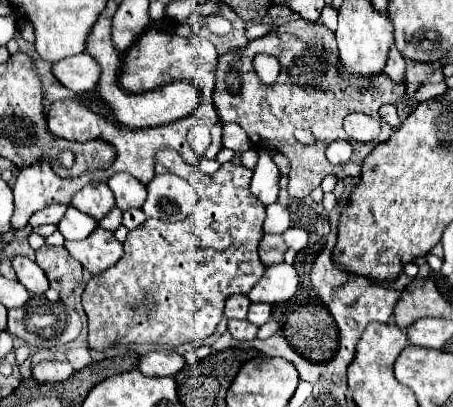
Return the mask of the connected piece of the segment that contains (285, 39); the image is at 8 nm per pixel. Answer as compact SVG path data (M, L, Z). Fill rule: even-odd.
M302 20L302 30L308 34L302 36L302 32L298 36L284 32L284 30L272 30L268 36L256 38L252 42L246 44L246 48L242 48L240 52L228 52L228 54L220 54L218 56L218 64L216 64L216 86L214 86L214 106L218 110L218 116L222 120L222 124L228 122L236 122L244 128L244 132L248 134L248 138L252 140L252 146L256 150L264 148L264 150L278 150L284 156L288 156L292 168L290 168L290 182L288 182L288 192L290 196L296 198L304 198L308 196L314 188L320 186L322 178L328 174L338 174L338 178L360 178L360 168L362 168L362 160L372 152L372 148L376 144L354 144L354 154L346 164L328 164L326 160L326 146L336 140L336 138L346 138L346 132L342 130L342 120L350 114L350 112L364 112L368 116L372 116L374 120L382 122L382 138L380 142L384 142L390 134L392 134L392 126L386 124L380 116L378 116L378 108L382 104L396 104L398 100L404 98L404 84L394 84L386 74L380 74L376 78L368 80L368 86L364 86L364 80L358 78L340 78L338 70L336 70L336 62L338 62L338 48L336 48L336 38L334 34L322 26L310 26L306 20ZM256 54L274 54L280 60L280 76L272 86L266 86L264 82L260 82L260 78L256 76L254 68L252 68L252 58ZM228 66L236 66L238 76L242 80L242 92L232 96L230 92L226 92L226 68ZM302 128L308 130L310 134L314 134L314 144L300 144L294 138L294 130Z

